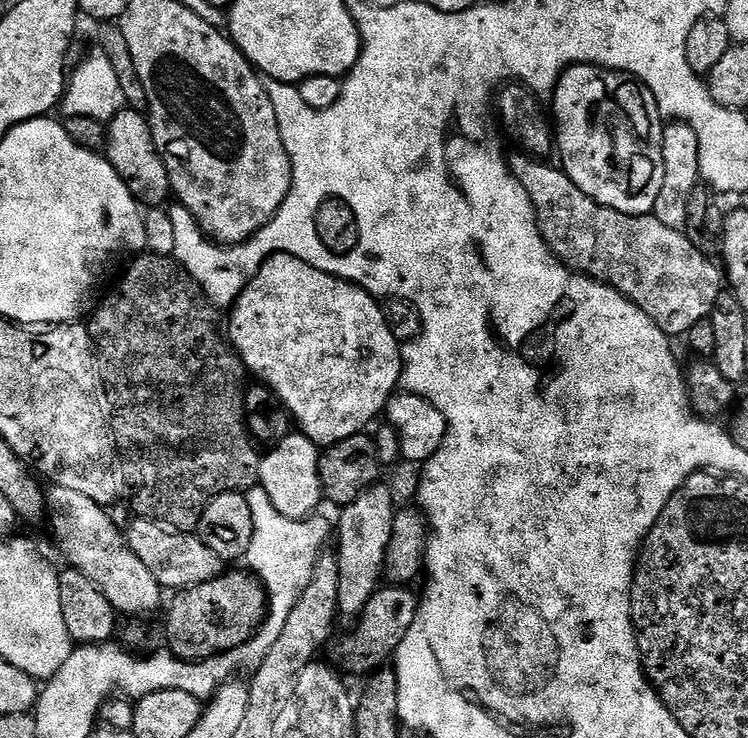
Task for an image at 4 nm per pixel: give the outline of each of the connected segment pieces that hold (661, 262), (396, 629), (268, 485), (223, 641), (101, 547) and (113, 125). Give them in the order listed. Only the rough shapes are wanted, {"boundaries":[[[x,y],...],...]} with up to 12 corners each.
{"boundaries":[[[524,154],[549,250],[669,338],[709,319],[722,272],[678,228],[582,194]],[[381,586],[336,648],[367,677],[395,657],[420,605],[408,586]],[[290,434],[260,462],[259,487],[287,520],[322,504],[321,449]],[[251,571],[175,593],[166,648],[200,661],[234,650],[268,614]],[[57,484],[52,532],[117,613],[144,618],[160,583],[109,509]],[[147,115],[107,121],[106,158],[137,204],[167,205],[166,166]]]}

